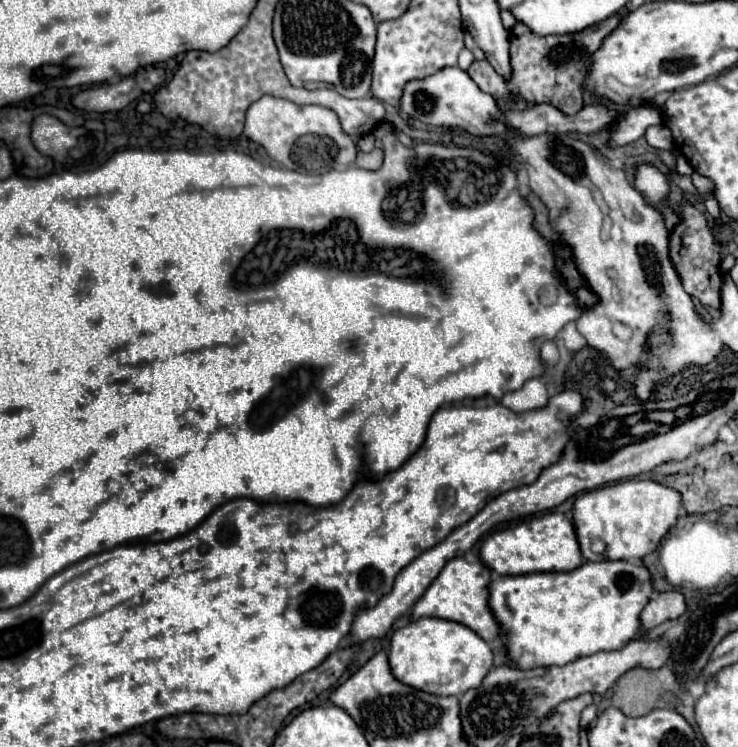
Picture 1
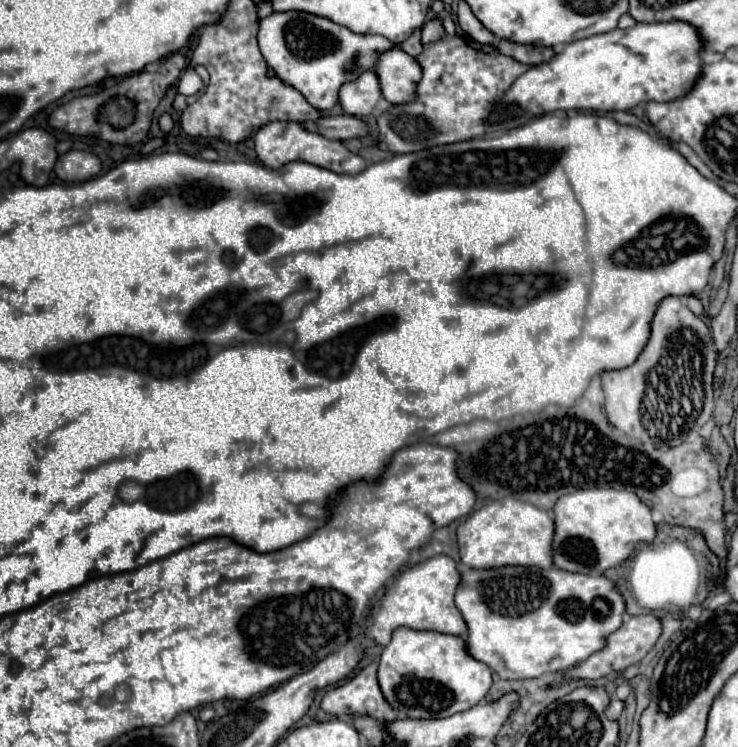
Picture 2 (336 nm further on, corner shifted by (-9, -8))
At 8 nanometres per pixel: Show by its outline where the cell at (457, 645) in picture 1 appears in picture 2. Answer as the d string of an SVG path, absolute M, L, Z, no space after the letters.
M398 628L392 634L390 644L384 648L378 664L378 684L386 702L396 710L396 718L448 718L452 714L470 710L476 706L492 686L492 670L474 660L466 652L466 642L460 636L442 632L420 632L412 628Z

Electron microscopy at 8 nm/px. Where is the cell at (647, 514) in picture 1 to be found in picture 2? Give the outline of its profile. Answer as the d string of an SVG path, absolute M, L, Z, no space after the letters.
M580 488L574 494L564 494L554 506L554 540L552 560L556 568L598 576L604 570L622 564L638 544L650 544L656 528L650 508L640 502L634 492L616 488Z

